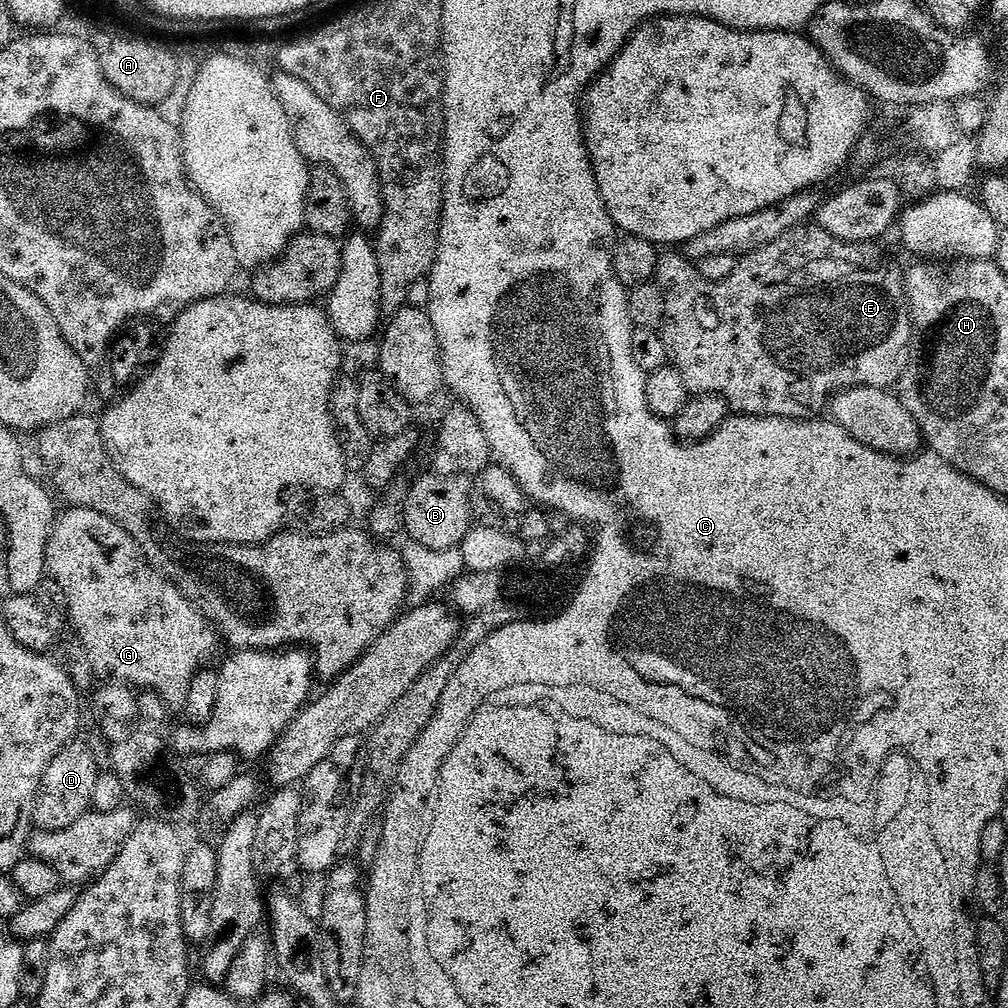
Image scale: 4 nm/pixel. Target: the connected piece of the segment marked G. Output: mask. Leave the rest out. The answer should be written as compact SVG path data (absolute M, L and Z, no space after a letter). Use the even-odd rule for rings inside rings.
M68 506L56 517L56 524L53 526L52 533L50 534L50 542L46 546L46 562L48 563L47 575L50 577L50 580L53 580L60 587L60 592L64 595L65 602L68 603L68 616L72 619L73 630L76 631L75 639L86 650L93 669L99 675L101 672L102 675L109 676L107 678L109 681L119 682L121 685L131 686L136 690L156 692L165 700L169 709L183 709L186 702L186 694L190 690L190 682L197 671L207 665L204 663L215 654L218 636L212 625L204 619L200 611L184 597L182 590L178 590L178 586L171 584L160 573L154 571L149 566L148 559L140 553L140 547L136 545L134 538L130 538L130 534L126 534L126 530L122 530L122 526L118 526L110 518L98 514L92 508Z

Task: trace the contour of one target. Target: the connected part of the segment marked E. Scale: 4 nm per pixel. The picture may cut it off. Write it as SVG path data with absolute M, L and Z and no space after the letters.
M801 226L790 230L790 234L782 234L778 242L770 242L770 246L762 246L762 250L754 250L749 256L737 263L734 274L726 278L726 282L706 282L702 278L699 267L683 254L677 256L661 255L656 271L655 283L662 290L662 298L666 302L664 327L662 335L666 342L666 354L671 367L682 374L682 382L686 382L689 396L702 394L718 394L726 400L729 409L738 416L773 416L783 420L814 420L820 412L829 407L830 401L837 392L847 392L850 388L882 388L892 390L897 387L906 370L908 349L912 346L912 314L908 299L904 297L904 272L896 269L884 257L884 252L875 243L847 244L826 230L815 226Z

